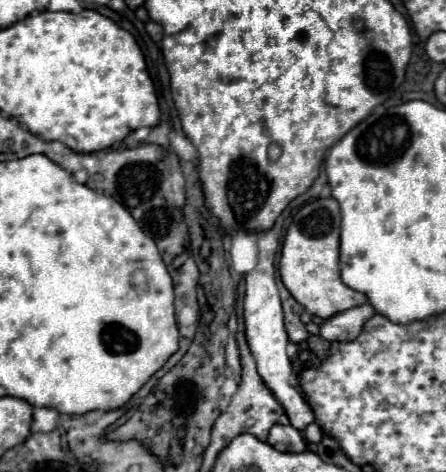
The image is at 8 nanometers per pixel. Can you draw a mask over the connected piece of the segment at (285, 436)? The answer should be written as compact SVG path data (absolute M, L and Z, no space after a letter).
M274 425L268 435L268 443L278 451L300 453L306 451L306 441L298 429L292 425Z

